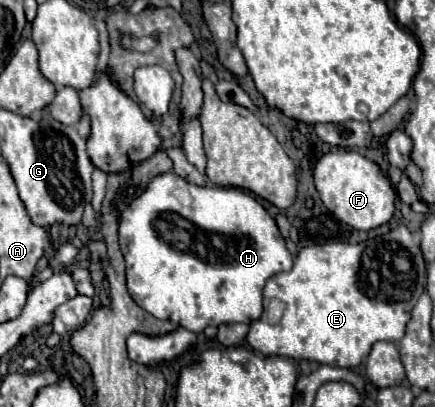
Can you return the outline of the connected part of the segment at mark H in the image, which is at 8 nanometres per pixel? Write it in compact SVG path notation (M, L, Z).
M164 173L158 175L148 189L130 203L130 207L122 213L120 217L120 249L126 259L126 279L128 279L128 291L132 299L152 313L158 319L168 319L192 333L204 331L208 325L222 325L222 323L252 323L262 315L262 287L268 277L280 273L280 271L290 271L292 269L292 255L284 245L284 237L278 231L276 221L270 217L270 213L256 201L252 193L237 187L219 186L198 186L186 183L182 177Z

